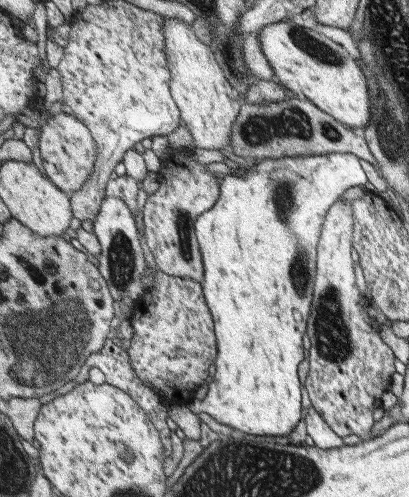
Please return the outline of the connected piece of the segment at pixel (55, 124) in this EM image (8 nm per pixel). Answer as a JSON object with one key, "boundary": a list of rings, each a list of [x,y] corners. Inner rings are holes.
{"boundary":[[[62,112],[44,121],[41,135],[40,154],[47,176],[65,192],[81,190],[92,178],[100,155],[100,148],[92,129],[77,115]]]}

